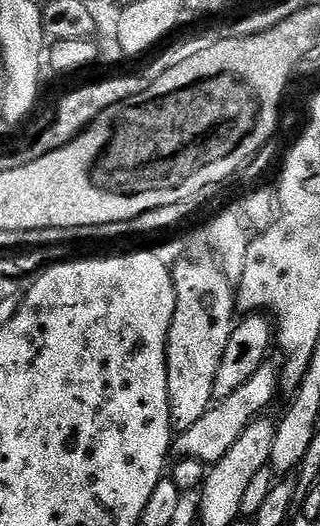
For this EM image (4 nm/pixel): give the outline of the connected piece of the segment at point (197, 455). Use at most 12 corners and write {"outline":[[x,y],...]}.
{"outline":[[262,365],[199,423],[172,452],[212,467],[268,410],[279,373]]}

